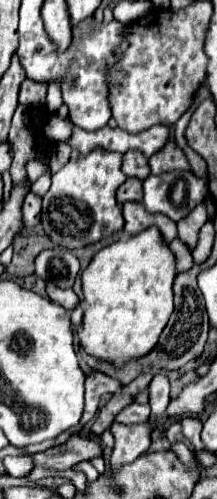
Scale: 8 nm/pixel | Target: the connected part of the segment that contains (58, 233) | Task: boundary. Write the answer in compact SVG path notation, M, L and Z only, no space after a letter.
M95 149L89 155L69 159L57 173L53 173L51 189L43 195L41 225L55 245L65 249L81 249L123 229L125 221L121 207L115 201L115 191L127 179L121 171L121 163L121 153Z

